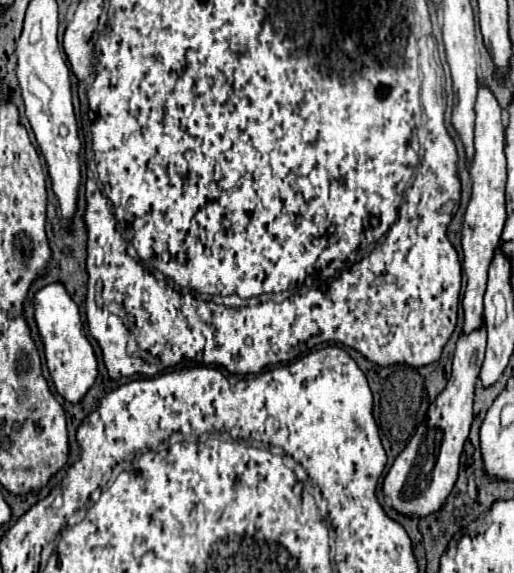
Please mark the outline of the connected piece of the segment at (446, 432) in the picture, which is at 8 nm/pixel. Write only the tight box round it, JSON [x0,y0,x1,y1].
[383,326,485,518]

